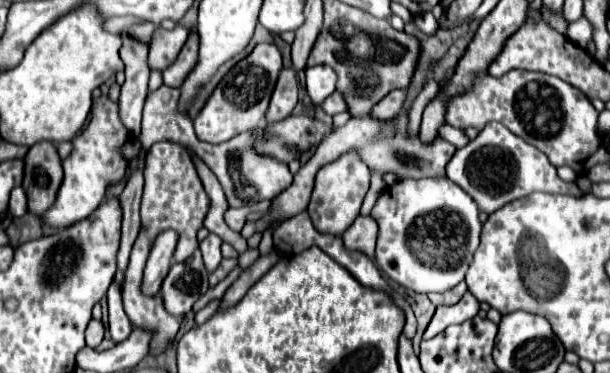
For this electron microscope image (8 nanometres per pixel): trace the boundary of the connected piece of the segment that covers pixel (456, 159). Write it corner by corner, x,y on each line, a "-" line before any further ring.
491,122
489,128
485,128
475,140
455,152
455,156
447,164
447,176
455,184
459,184
487,214
493,214
497,208
509,204
511,200
523,198
537,190
581,196
579,188
573,182
563,182
557,176
555,166
543,152
509,132
499,122

